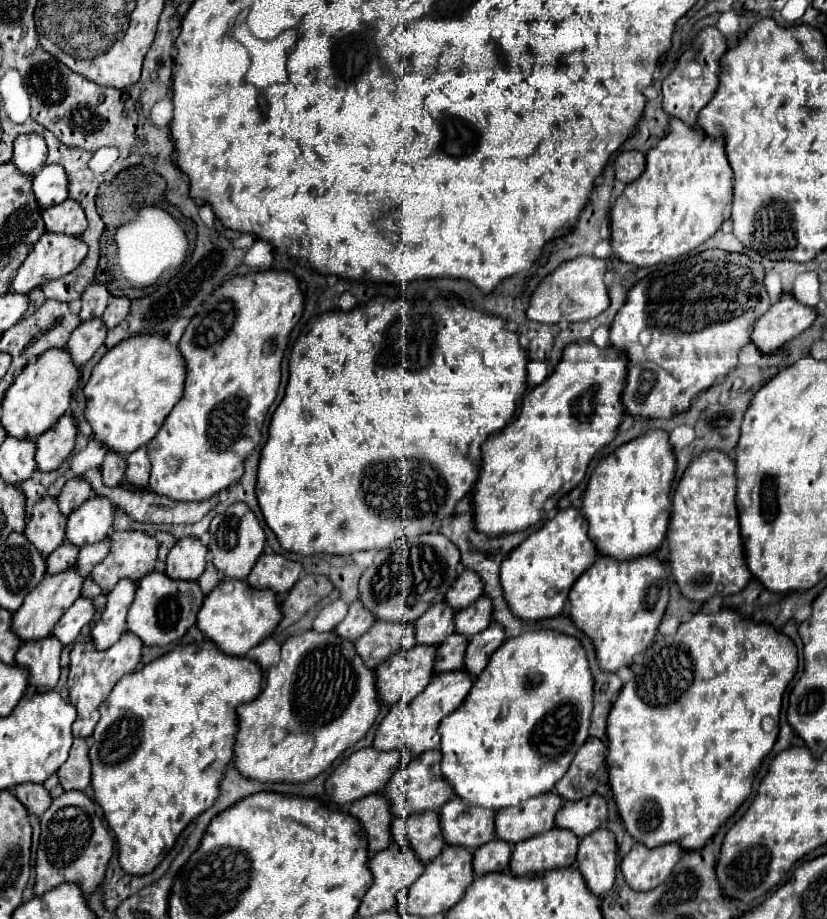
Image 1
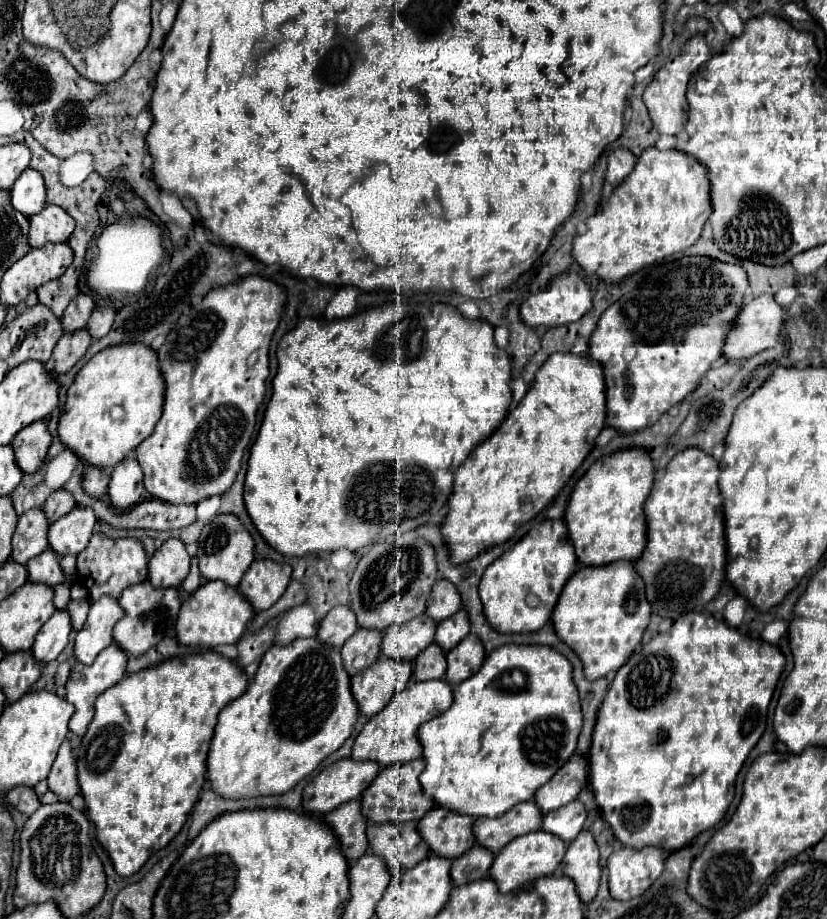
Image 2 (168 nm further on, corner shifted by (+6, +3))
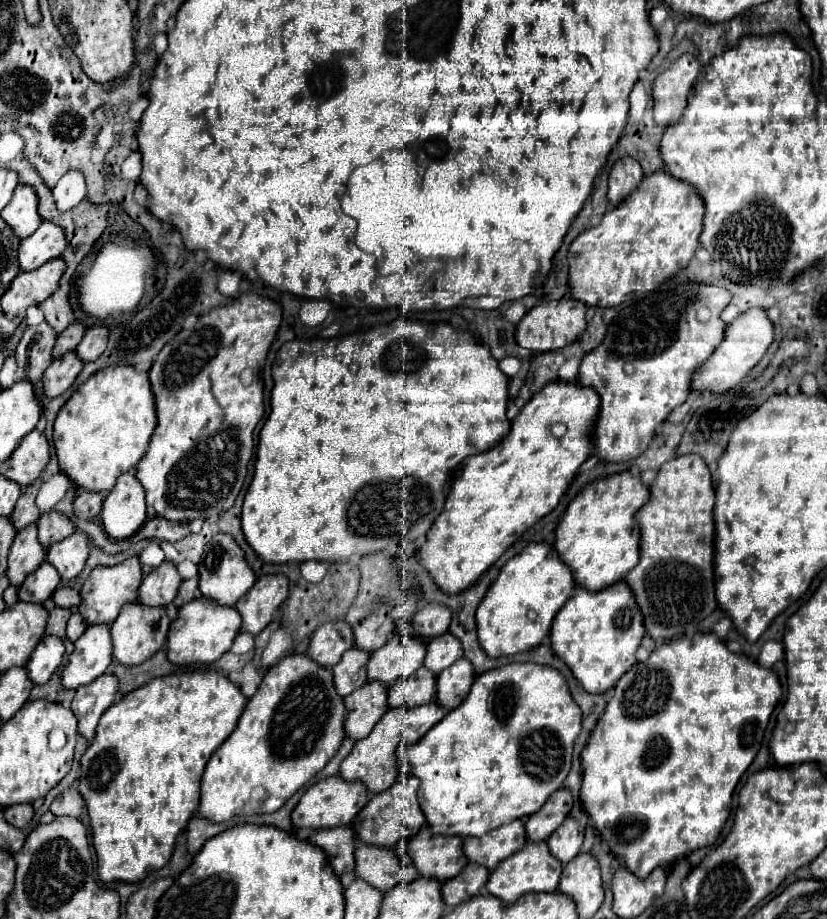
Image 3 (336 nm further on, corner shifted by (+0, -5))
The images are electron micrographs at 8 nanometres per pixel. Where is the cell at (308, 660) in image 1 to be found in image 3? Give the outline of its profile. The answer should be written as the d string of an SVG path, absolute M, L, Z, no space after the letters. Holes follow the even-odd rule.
M292 653L268 669L258 691L250 697L232 735L214 751L202 775L198 815L204 819L228 821L236 815L256 815L278 811L304 783L308 783L340 749L346 731L346 707L334 687L332 671L320 667L308 655Z

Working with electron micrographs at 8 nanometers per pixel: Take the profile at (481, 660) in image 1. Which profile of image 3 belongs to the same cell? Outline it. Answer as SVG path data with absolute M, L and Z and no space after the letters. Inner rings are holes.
M458 659L452 663L452 667L446 667L440 671L436 681L436 701L446 709L452 711L462 703L462 699L468 695L468 689L474 683L474 671L472 663L468 659Z

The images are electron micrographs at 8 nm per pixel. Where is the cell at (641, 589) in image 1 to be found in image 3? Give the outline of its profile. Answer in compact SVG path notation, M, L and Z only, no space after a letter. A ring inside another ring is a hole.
M626 581L600 591L576 587L572 599L552 621L550 641L554 653L572 669L580 685L590 693L606 693L636 663L636 651L646 635L642 611Z

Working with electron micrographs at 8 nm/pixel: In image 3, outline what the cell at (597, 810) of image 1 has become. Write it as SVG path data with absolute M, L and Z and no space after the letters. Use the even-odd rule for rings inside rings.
M568 819L548 837L548 847L552 855L556 855L566 865L572 857L576 857L576 853L580 853L582 839L584 839L584 827L580 827L574 819Z

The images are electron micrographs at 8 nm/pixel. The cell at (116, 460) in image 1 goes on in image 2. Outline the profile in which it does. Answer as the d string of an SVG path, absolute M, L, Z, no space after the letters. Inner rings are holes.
M86 467L82 473L82 489L96 499L102 499L102 495L106 495L108 483L110 483L110 469Z

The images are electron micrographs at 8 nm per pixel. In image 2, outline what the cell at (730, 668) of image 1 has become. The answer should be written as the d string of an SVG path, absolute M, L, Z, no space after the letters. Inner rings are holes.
M708 613L682 615L668 633L656 635L650 643L642 645L640 653L630 655L630 659L616 671L616 677L600 705L598 719L596 719L594 733L592 733L592 747L588 753L590 787L596 797L596 805L602 811L604 819L610 823L616 839L622 845L634 847L634 849L660 847L666 853L672 853L676 849L686 847L698 833L714 827L722 821L722 817L726 815L726 811L732 803L732 797L734 797L734 779L736 779L742 763L746 761L748 753L752 751L752 747L758 743L758 739L764 733L768 705L770 705L772 693L776 689L776 683L780 679L780 673L784 671L784 663L786 663L786 659L776 645L764 643L762 639L744 637L736 629L730 629L724 621L716 621Z

